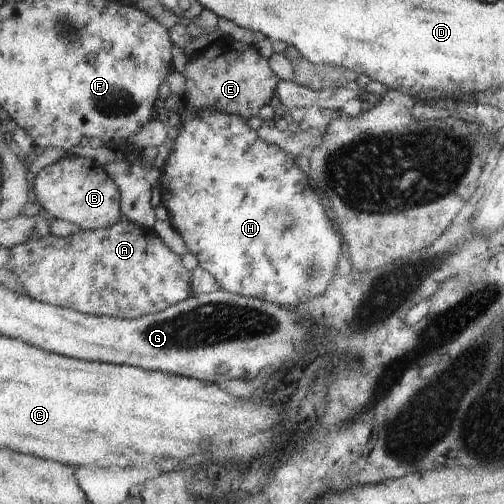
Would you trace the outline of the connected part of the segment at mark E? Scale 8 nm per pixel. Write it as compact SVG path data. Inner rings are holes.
M223 36L193 55L185 64L184 96L190 108L211 108L217 112L231 112L245 120L260 116L262 108L277 94L281 78L269 66L269 59L259 54L254 45Z

